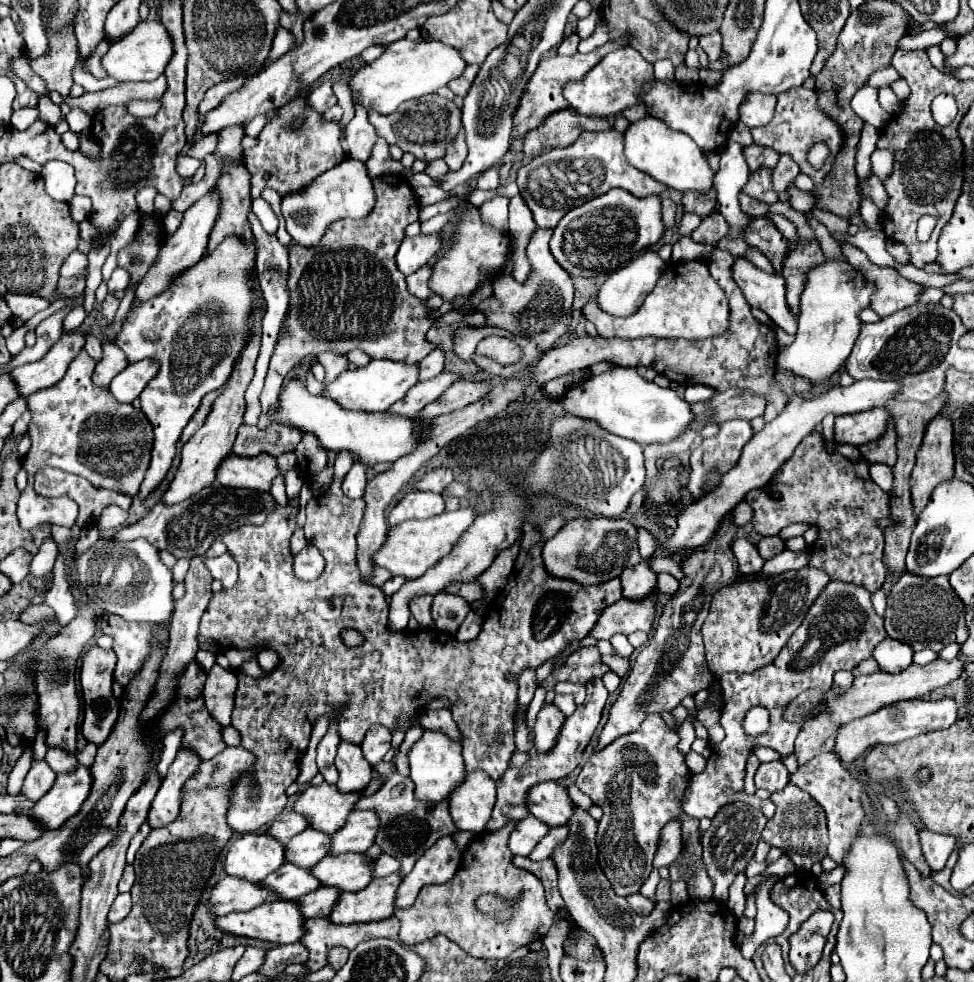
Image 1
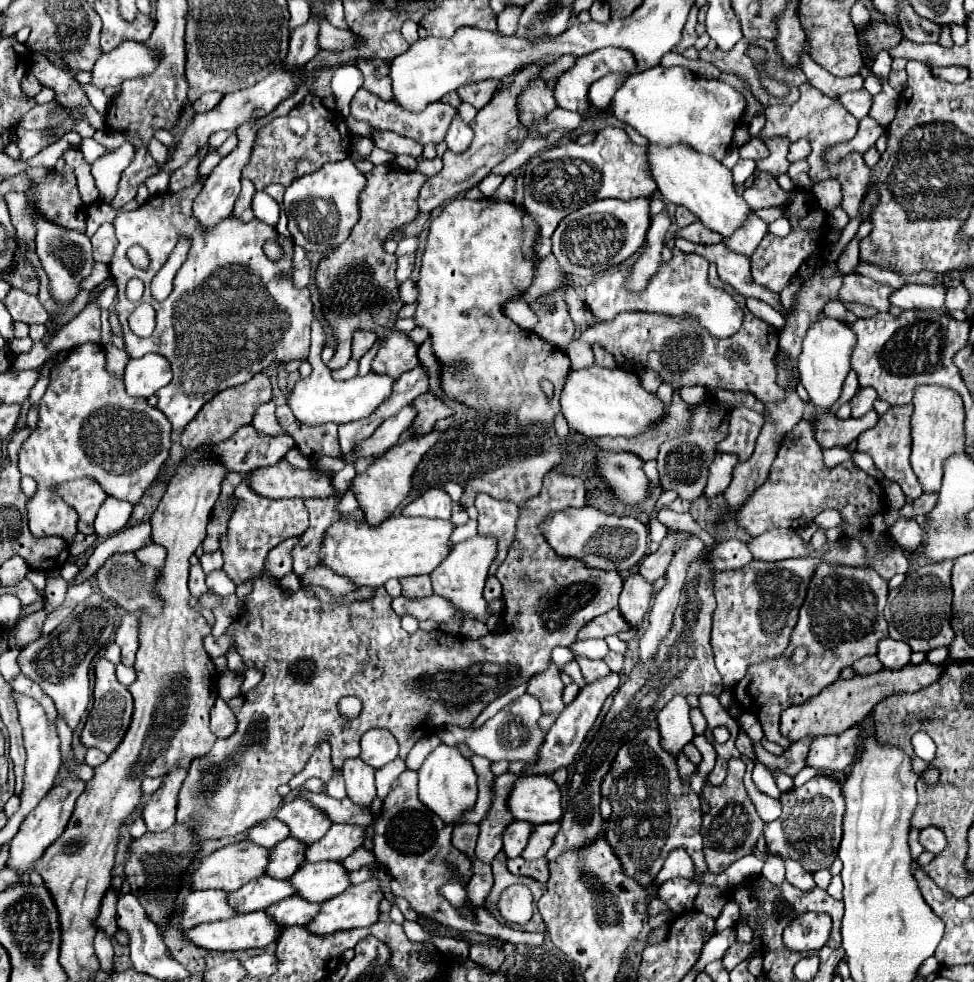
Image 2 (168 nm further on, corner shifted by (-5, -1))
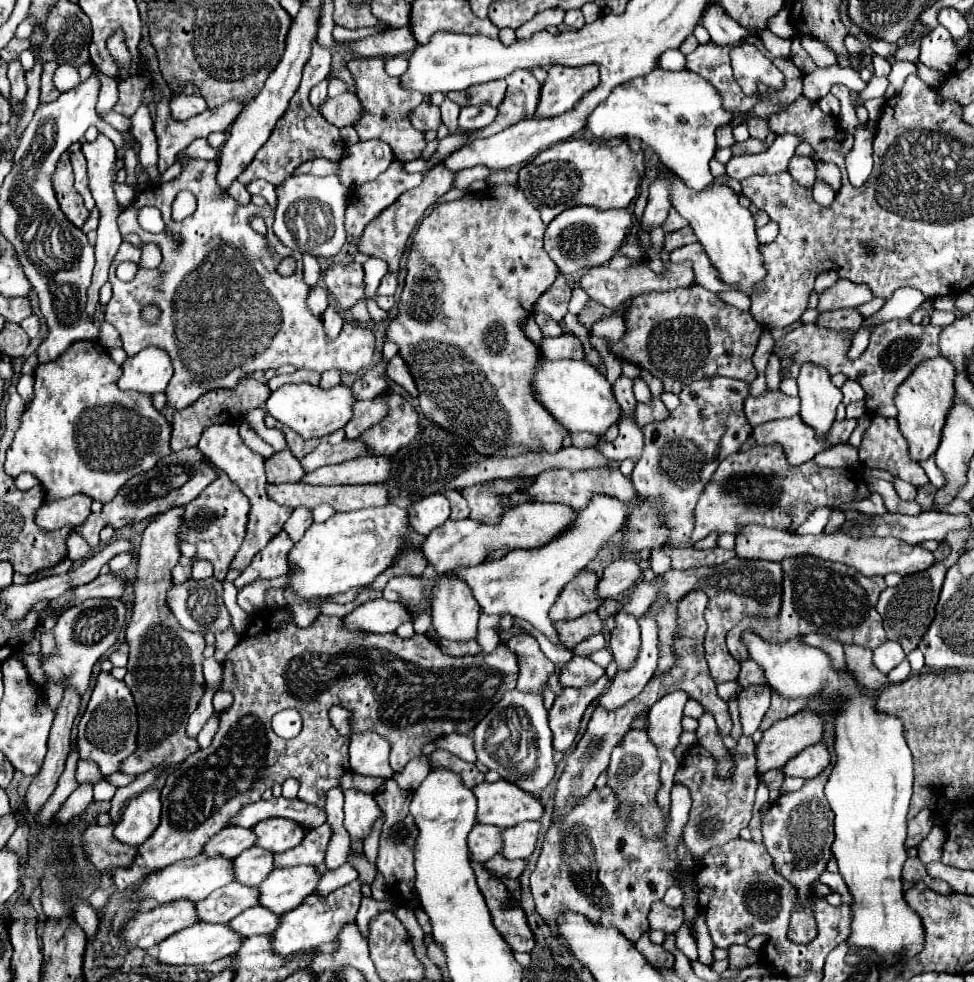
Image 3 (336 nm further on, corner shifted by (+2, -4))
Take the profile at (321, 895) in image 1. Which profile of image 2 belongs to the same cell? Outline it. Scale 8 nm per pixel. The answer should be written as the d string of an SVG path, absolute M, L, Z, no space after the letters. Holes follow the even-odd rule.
M289 896L287 900L279 900L279 904L273 904L265 910L271 920L275 920L279 926L293 926L293 924L307 924L315 914L319 912L319 904L307 902L299 896Z

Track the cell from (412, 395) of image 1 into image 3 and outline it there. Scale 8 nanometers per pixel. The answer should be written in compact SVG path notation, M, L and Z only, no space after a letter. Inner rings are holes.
M344 439L338 445L326 445L324 443L324 445L316 447L316 451L308 453L300 463L306 471L314 471L314 469L324 467L324 465L336 465L336 463L344 463L348 459L356 459L364 453L368 453L368 449L360 439L354 439L354 441Z

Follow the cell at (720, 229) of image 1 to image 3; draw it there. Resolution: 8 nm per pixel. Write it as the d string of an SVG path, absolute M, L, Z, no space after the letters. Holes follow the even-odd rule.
M684 227L680 231L674 231L674 233L666 233L666 239L664 239L664 249L666 251L674 251L678 247L684 247L684 245L690 245L690 243L696 243L696 235L690 227Z

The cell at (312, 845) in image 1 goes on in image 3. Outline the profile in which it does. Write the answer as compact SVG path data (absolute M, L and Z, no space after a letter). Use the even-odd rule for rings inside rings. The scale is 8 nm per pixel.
M252 847L244 853L240 853L236 859L236 881L258 887L274 869L274 853L262 847Z

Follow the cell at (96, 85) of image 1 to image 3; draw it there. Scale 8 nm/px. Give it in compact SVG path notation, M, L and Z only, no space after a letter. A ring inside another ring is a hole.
M60 65L56 71L58 73L54 75L54 83L56 83L56 87L60 91L70 91L74 85L80 83L80 75L78 75L78 71L74 67L68 69L66 65Z

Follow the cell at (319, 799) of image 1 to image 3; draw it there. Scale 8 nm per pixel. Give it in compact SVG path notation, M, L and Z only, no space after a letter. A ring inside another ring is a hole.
M270 817L254 825L254 831L258 835L258 847L264 847L274 853L288 851L296 845L302 843L306 837L306 831L300 823L292 819L282 819L282 817Z

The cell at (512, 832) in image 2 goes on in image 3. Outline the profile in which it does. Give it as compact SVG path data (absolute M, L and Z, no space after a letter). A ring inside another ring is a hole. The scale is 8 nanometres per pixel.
M476 823L468 835L468 849L470 849L472 859L482 861L482 863L490 861L494 855L500 855L504 849L500 827Z

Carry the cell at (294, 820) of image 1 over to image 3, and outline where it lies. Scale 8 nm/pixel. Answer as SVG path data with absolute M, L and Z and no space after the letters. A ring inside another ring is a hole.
M226 827L224 831L220 831L220 835L216 835L216 839L210 839L210 843L206 843L204 853L206 855L228 855L228 859L238 857L242 851L254 847L258 841L256 833L252 829L244 829L244 827Z

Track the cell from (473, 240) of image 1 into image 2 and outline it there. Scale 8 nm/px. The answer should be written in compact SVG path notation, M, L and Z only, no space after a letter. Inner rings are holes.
M455 198L447 202L443 212L431 222L417 280L419 296L415 322L429 332L433 354L441 366L443 396L465 404L485 416L501 414L509 428L525 428L533 424L551 428L553 418L561 412L559 394L563 390L567 372L571 370L569 358L559 348L547 344L537 334L535 342L523 342L523 336L531 336L531 332L523 332L503 314L503 304L517 294L521 296L531 286L537 264L537 238L539 224L535 224L535 218L521 206L503 200L499 202L495 198ZM543 380L553 384L551 398L543 390Z

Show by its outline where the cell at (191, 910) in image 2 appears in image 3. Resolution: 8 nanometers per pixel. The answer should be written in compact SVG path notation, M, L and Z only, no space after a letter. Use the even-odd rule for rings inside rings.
M184 901L160 905L148 913L136 913L136 917L124 929L124 941L142 949L150 949L168 939L176 931L200 923L196 905Z

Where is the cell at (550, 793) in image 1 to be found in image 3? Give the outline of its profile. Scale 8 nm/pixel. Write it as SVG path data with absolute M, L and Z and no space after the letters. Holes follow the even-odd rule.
M504 779L496 783L484 781L472 791L478 799L478 823L506 829L524 821L540 821L544 815L544 807L536 795Z

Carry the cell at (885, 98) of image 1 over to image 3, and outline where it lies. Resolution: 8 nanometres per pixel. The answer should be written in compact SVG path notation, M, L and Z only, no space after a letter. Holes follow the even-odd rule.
M828 67L828 69L816 69L804 77L804 95L812 101L818 101L820 97L828 95L830 87L834 83L844 83L852 91L862 91L866 89L866 81L860 79L860 75L854 69L846 67Z

